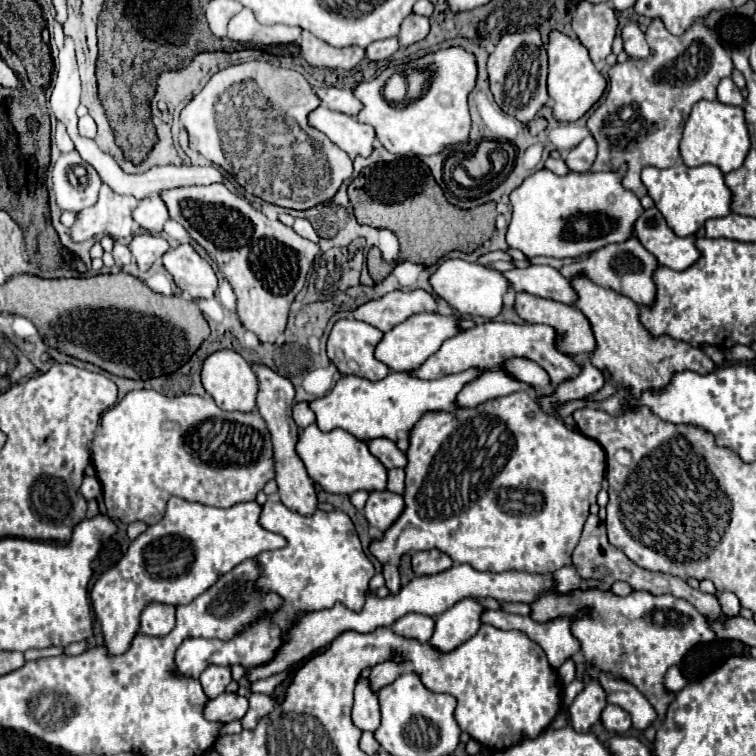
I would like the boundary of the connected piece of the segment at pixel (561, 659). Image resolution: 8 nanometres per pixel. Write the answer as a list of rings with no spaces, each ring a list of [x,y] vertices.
[[[484,610],[480,620],[482,624],[490,624],[500,630],[524,632],[546,652],[548,662],[554,668],[576,656],[576,652],[580,650],[580,642],[570,634],[570,620],[552,620],[546,624],[538,624],[530,616],[508,614],[502,610]]]

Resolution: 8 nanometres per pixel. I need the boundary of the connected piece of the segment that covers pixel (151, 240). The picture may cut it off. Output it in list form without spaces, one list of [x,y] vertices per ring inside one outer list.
[[[138,234],[130,242],[130,250],[140,270],[148,270],[154,264],[154,260],[158,260],[168,248],[170,244],[160,234]]]

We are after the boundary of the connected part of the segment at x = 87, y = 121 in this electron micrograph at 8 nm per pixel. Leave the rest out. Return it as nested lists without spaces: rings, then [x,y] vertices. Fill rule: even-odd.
[[[85,115],[79,118],[78,130],[80,135],[94,139],[97,134],[97,126],[90,115]]]

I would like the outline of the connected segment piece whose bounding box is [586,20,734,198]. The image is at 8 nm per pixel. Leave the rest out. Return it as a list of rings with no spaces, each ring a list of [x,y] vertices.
[[[652,20],[646,30],[646,40],[650,56],[642,60],[630,58],[610,68],[606,96],[586,122],[598,144],[598,156],[590,172],[618,170],[626,164],[628,170],[622,176],[622,186],[638,198],[646,194],[640,182],[642,168],[672,168],[678,164],[678,144],[692,106],[702,98],[716,98],[718,82],[730,76],[734,68],[730,54],[702,22],[696,22],[684,36],[672,36],[660,20]]]

